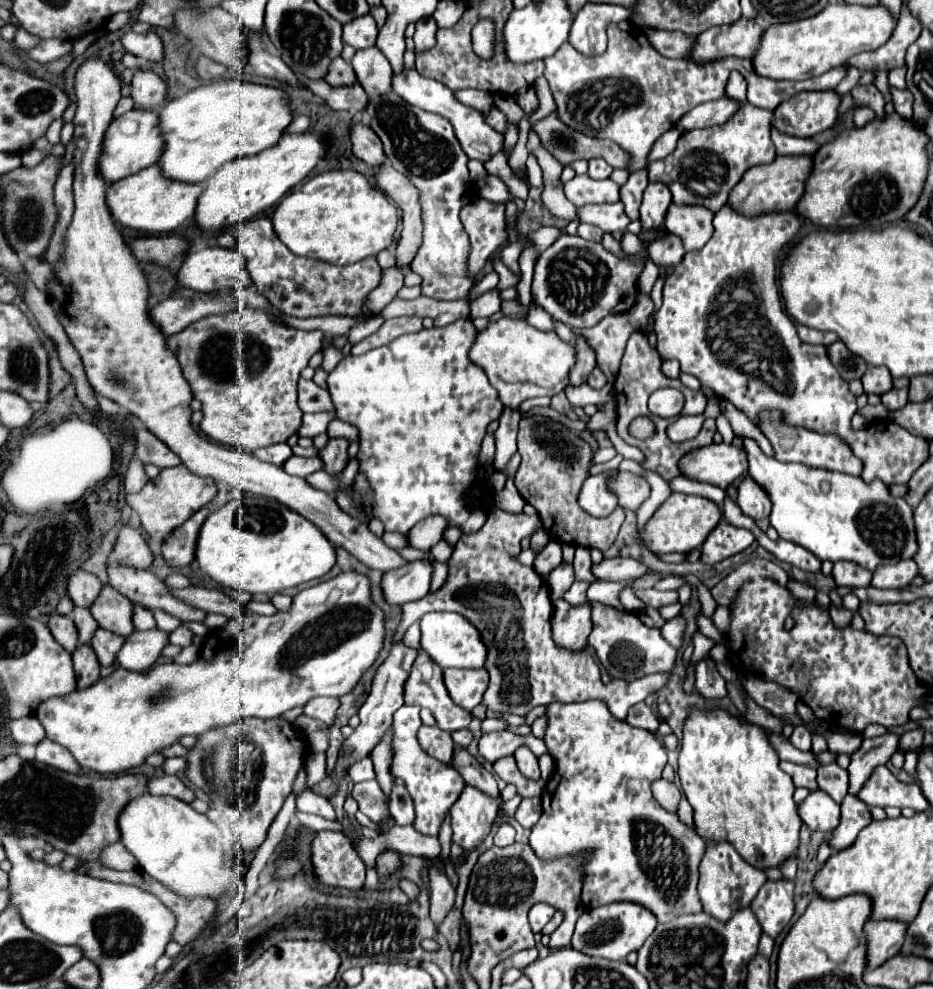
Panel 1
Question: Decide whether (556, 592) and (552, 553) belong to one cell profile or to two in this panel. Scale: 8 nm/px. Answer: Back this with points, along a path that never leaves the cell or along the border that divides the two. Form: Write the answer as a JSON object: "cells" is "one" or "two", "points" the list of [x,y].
{"cells":"two","points":[[547,582],[549,572],[553,572],[563,561]]}

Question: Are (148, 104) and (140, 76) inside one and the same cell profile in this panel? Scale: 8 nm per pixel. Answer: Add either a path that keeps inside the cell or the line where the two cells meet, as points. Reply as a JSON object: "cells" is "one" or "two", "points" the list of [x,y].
{"cells":"one","points":[[145,90]]}

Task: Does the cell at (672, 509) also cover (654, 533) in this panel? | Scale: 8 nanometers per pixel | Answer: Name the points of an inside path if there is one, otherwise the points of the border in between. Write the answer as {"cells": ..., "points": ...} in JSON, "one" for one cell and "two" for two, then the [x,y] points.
{"cells":"one","points":[[664,521]]}

